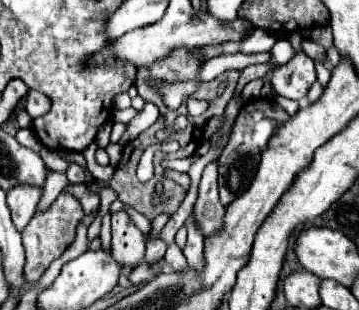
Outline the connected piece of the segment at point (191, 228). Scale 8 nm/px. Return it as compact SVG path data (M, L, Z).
M194 213L186 219L186 229L188 229L188 241L186 241L186 247L182 249L184 251L184 257L188 259L188 265L192 269L200 269L200 267L204 267L204 257L202 257L204 235L202 235L200 227L196 225Z

